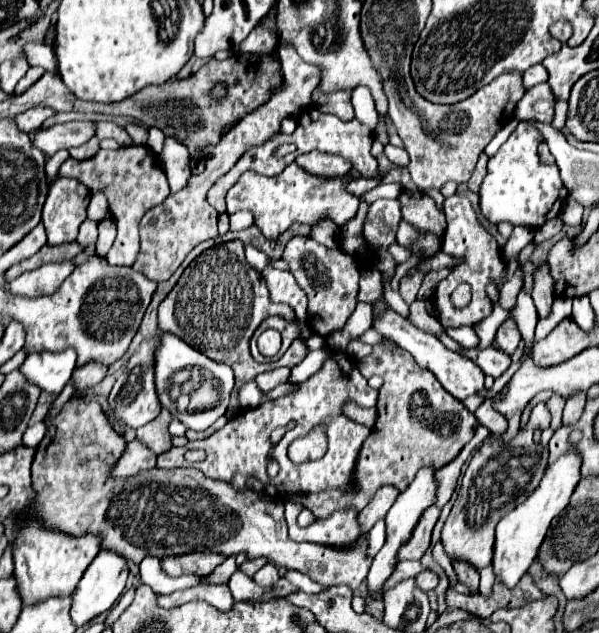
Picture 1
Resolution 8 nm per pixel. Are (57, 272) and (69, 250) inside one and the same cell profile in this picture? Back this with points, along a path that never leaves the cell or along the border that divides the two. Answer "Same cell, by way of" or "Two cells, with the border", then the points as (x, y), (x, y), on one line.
Two cells, with the border (9, 282), (12, 282), (22, 273), (33, 271), (42, 265), (72, 260)

